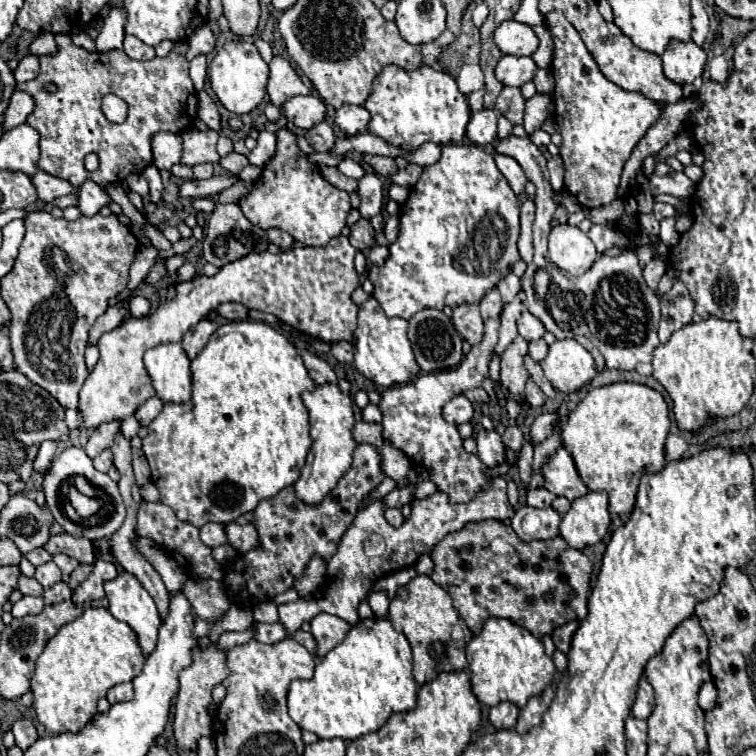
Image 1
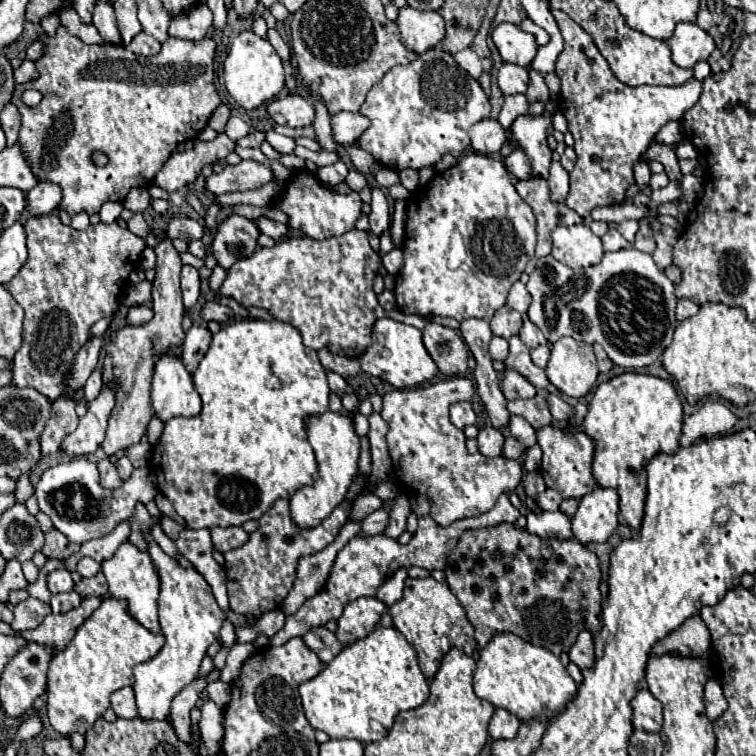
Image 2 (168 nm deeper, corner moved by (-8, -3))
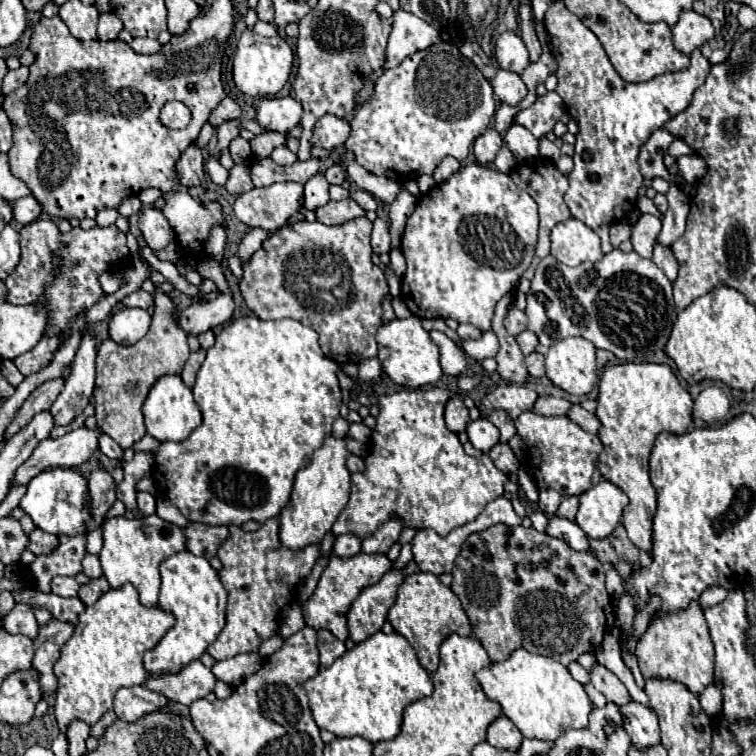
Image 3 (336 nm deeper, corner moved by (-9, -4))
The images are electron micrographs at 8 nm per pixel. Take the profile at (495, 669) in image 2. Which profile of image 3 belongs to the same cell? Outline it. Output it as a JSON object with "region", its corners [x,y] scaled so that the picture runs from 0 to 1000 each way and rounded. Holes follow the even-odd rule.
{"region":[[[684,857],[671,873],[655,876],[647,886],[636,886],[631,899],[639,915],[665,934],[665,944],[687,963],[692,976],[737,979],[747,966],[776,963],[776,950],[784,931],[771,910],[753,886],[731,870],[718,870]]]}

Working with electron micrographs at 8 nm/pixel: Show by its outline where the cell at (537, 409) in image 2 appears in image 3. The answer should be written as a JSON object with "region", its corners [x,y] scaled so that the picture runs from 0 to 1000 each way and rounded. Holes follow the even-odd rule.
{"region":[[[716,524],[716,526],[708,532],[705,542],[708,542],[710,548],[721,548],[721,550],[745,550],[745,548],[753,545],[755,537],[758,537],[758,534],[755,534],[753,529],[731,526],[731,524]]]}

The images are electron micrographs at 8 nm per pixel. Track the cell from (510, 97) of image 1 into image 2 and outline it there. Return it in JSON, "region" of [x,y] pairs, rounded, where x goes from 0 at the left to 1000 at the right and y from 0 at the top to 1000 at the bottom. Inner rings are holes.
{"region":[[[701,91],[701,112],[698,112],[698,120],[696,120],[696,131],[698,131],[698,136],[725,134],[728,131],[722,110],[720,110],[720,102],[714,97],[704,94],[704,91]]]}

